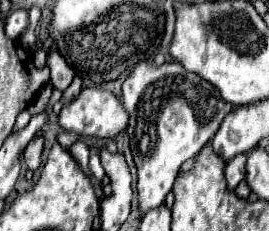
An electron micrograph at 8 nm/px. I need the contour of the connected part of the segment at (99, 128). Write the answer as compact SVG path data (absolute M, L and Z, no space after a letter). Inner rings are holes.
M84 87L58 115L58 123L64 131L98 139L114 139L126 127L126 121L124 105L114 93L98 87Z

